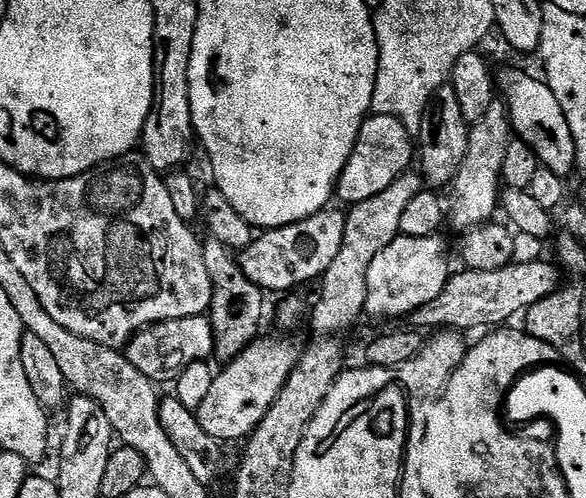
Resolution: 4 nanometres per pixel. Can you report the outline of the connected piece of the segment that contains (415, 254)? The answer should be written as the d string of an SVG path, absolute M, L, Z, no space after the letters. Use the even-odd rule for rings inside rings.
M397 237L385 252L377 255L369 268L369 296L367 297L368 315L375 318L399 318L409 316L417 308L437 300L441 288L451 278L453 267L447 259L447 246L442 237L405 238Z

